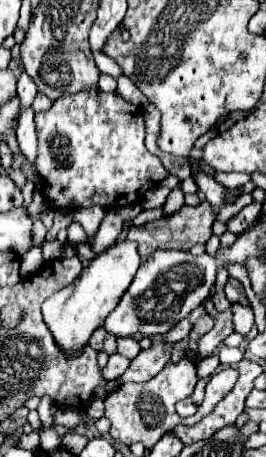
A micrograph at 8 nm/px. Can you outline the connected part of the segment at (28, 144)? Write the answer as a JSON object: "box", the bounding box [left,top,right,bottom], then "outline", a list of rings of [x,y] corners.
{"box":[18,106,36,167],"outline":[[[32,106],[24,108],[24,112],[20,114],[18,118],[18,142],[20,142],[20,148],[24,150],[24,154],[28,156],[28,160],[32,162],[33,167],[36,167],[36,130],[34,130],[34,110]]]}

